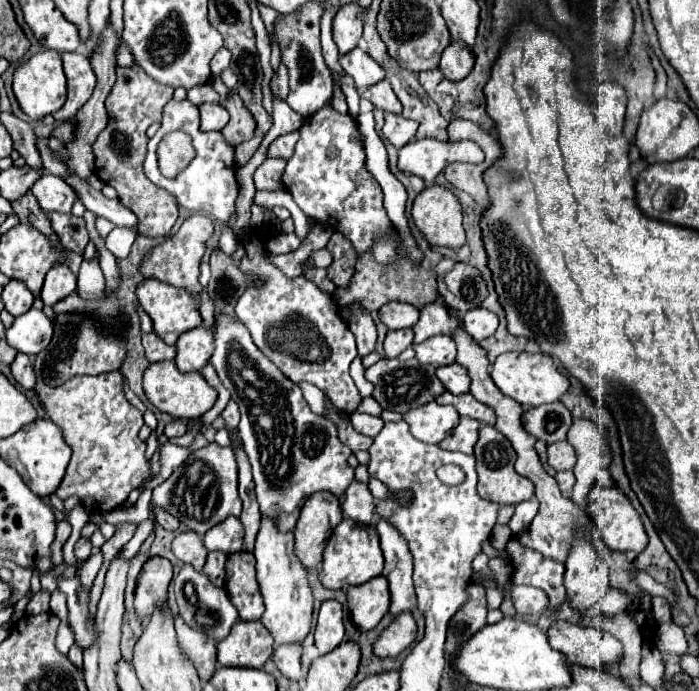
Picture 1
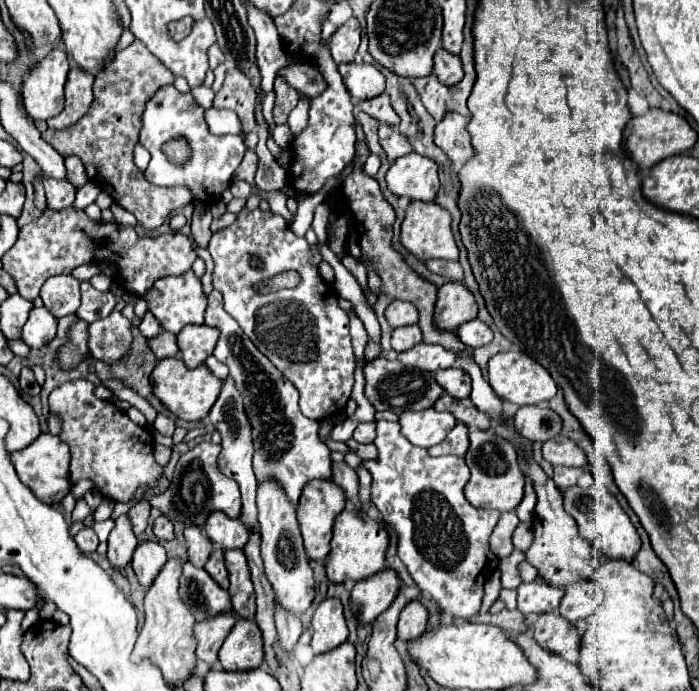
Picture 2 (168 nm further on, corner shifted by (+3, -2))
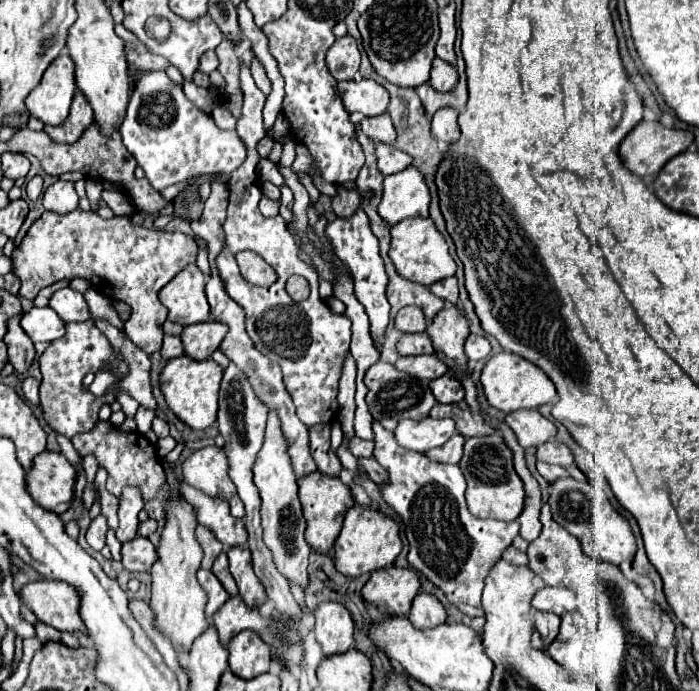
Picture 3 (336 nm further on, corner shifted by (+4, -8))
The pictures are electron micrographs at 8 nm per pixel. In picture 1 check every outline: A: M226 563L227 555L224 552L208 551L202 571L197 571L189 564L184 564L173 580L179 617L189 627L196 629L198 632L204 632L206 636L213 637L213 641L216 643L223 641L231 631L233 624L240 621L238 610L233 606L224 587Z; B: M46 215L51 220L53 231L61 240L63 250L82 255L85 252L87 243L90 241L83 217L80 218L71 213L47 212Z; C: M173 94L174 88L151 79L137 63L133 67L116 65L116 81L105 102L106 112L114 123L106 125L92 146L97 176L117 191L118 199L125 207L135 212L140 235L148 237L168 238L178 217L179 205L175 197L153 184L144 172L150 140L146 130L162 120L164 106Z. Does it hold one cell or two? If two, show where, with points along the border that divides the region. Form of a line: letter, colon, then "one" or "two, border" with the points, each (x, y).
A: two, border (201, 571), (213, 584), (223, 587)
B: one
C: one

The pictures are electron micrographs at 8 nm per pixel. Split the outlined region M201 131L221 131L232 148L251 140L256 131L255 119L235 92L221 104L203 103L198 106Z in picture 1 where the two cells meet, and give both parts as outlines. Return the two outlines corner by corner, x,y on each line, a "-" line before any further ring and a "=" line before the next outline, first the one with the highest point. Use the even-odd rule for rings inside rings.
235,92
230,97
224,99
221,105
229,111
229,122
221,130
221,134
232,148
235,149
237,145
246,140
251,140
256,131
255,119
252,114
243,105
241,97
=
203,103
198,106
201,131
221,131
229,122
229,111
221,104

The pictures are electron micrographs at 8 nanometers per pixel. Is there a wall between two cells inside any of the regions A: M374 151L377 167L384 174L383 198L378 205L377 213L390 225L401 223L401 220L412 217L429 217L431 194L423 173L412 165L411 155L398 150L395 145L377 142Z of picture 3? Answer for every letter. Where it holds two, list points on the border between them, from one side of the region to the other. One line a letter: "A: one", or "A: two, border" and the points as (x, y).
A: two, border (411, 165), (409, 164), (399, 171), (384, 176)

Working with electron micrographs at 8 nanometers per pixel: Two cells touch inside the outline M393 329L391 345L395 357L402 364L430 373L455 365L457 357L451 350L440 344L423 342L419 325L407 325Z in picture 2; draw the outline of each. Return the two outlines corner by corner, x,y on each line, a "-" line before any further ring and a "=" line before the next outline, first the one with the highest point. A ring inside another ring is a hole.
407,325
393,328
391,333
391,345
394,354
405,352
423,342
423,335
419,325
=
421,342
405,352
395,354
398,361
408,367
418,368
425,372
436,372
436,370
451,368
457,360
451,350
440,344
428,344

